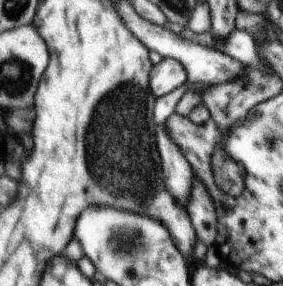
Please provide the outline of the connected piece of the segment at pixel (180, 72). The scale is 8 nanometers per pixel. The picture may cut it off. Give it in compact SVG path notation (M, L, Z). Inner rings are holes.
M170 58L152 67L150 72L150 89L155 98L162 97L186 83L186 72L179 61Z

